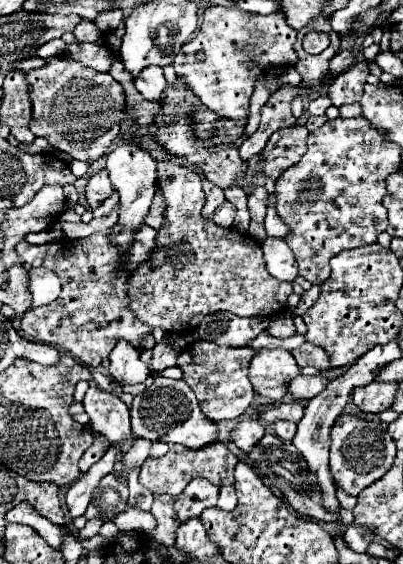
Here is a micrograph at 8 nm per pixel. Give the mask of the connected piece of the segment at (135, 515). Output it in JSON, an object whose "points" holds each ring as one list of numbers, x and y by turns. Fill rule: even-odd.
{"points":[[126,507,126,511,124,513,120,513,116,519,114,519,114,523,116,523,116,527,120,529,120,531,128,531,128,529,140,529,142,533,150,533,150,531,154,531,154,517,152,515,148,515,148,513,144,513,144,511,140,511,140,509,134,509,134,507]]}

